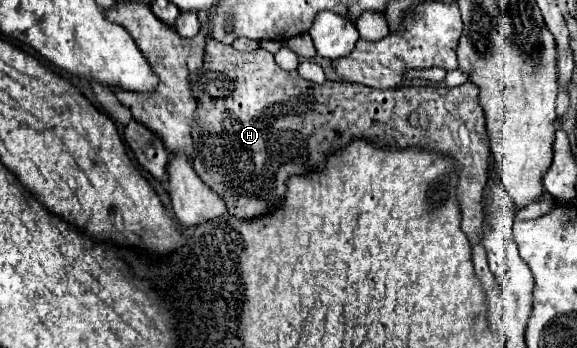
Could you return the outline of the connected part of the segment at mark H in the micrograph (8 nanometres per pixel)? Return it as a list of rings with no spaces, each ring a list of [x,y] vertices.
[[[214,38],[206,40],[206,50],[204,50],[204,66],[200,68],[200,72],[196,76],[190,78],[192,80],[192,90],[196,92],[196,98],[200,100],[200,108],[198,108],[198,126],[192,132],[194,136],[194,146],[196,146],[196,154],[194,154],[194,170],[200,176],[200,180],[204,184],[208,184],[226,204],[228,212],[232,216],[236,216],[238,220],[254,220],[260,216],[266,216],[278,208],[282,208],[284,204],[284,196],[286,196],[286,180],[290,176],[308,176],[316,170],[322,170],[328,162],[328,158],[332,154],[336,154],[340,148],[346,148],[352,140],[356,138],[364,138],[370,144],[374,144],[376,148],[408,148],[408,146],[418,146],[422,150],[430,150],[430,152],[440,152],[448,158],[454,160],[456,168],[458,168],[458,184],[456,184],[456,198],[460,204],[460,212],[462,212],[462,232],[466,232],[466,236],[470,238],[470,242],[476,242],[476,232],[482,224],[482,194],[484,194],[484,186],[488,180],[488,166],[490,166],[490,146],[488,146],[488,136],[486,136],[486,126],[484,126],[484,112],[478,104],[478,88],[472,82],[466,82],[462,86],[456,88],[442,88],[442,86],[400,86],[400,88],[392,88],[392,90],[374,90],[368,88],[364,84],[354,84],[354,82],[332,82],[326,80],[324,84],[314,84],[310,80],[302,80],[298,76],[298,72],[284,72],[282,68],[278,68],[274,64],[274,56],[262,48],[258,48],[256,52],[240,52],[228,44],[220,44]]]

